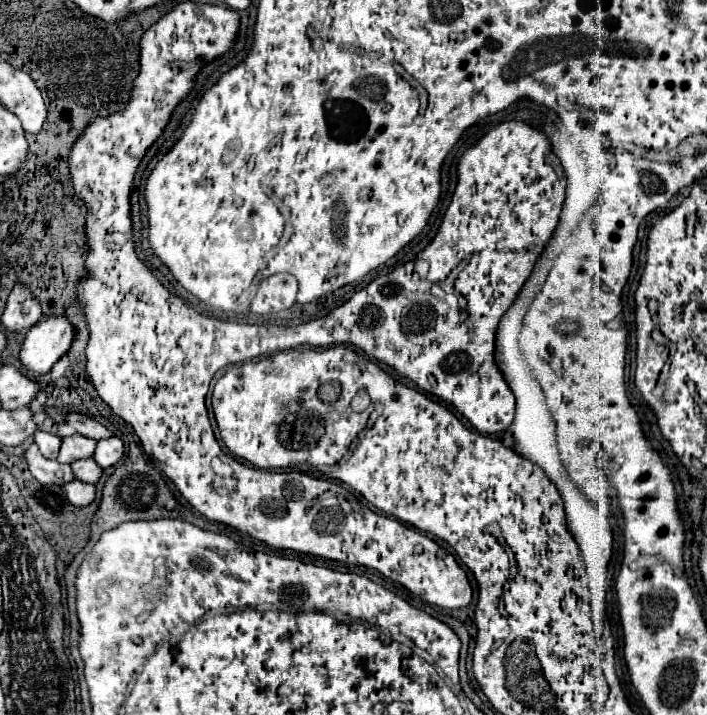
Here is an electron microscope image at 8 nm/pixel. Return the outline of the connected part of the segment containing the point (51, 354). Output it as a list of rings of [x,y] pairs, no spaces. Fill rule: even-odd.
[[[65,315],[41,317],[33,325],[21,347],[21,363],[33,373],[47,373],[69,351],[73,325]]]

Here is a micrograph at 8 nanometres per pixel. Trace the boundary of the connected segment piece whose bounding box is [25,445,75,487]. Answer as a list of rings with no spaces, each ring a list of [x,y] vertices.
[[[31,445],[25,451],[27,463],[29,463],[29,471],[33,473],[33,477],[41,483],[41,485],[57,485],[63,487],[65,483],[73,481],[73,471],[69,465],[63,465],[59,461],[49,461],[41,455],[41,451],[37,449],[37,445]]]

